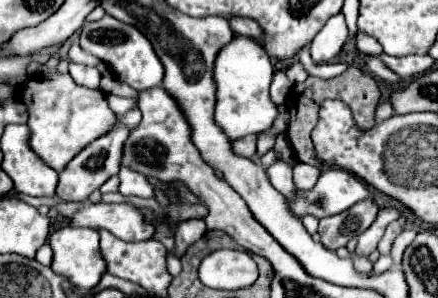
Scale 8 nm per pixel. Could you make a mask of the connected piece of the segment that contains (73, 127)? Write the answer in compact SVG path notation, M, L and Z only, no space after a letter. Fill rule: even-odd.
M45 68L41 76L33 76L23 86L23 90L19 88L17 98L29 108L29 128L33 132L31 142L29 142L31 148L39 154L39 158L43 158L57 172L61 172L65 168L65 164L69 164L69 160L73 160L73 156L77 156L77 152L81 152L81 148L85 148L89 142L105 136L105 132L109 132L109 128L113 128L113 124L117 124L117 120L119 120L117 114L109 108L107 96L103 90L89 90L89 88L77 86L69 74L57 74L55 70L49 70L49 68Z

